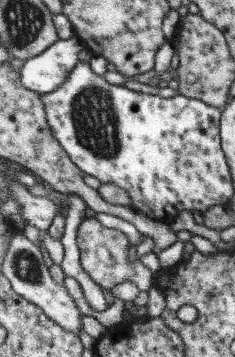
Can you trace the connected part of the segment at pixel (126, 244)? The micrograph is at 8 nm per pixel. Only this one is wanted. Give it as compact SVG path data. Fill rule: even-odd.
M92 215L87 216L77 229L79 262L82 269L103 289L114 288L123 281L132 281L139 291L150 289L153 274L140 257L130 262L130 240L118 229L106 228Z

